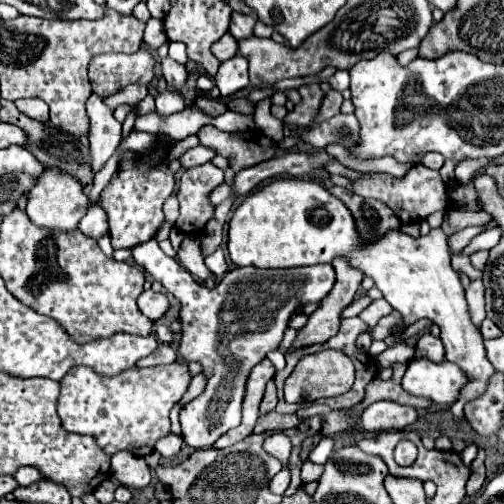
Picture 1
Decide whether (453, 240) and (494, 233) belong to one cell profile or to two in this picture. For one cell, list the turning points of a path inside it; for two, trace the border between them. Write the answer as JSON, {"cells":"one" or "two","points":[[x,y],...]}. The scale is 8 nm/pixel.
{"cells":"two","points":[[462,254],[462,249],[474,237],[477,237],[485,230]]}

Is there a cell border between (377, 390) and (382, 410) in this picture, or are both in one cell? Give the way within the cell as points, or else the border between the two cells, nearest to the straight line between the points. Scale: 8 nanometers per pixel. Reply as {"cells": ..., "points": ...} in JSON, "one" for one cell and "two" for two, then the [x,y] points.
{"cells":"two","points":[[359,415],[370,405],[376,403],[376,401],[383,400],[395,401],[402,405],[406,404],[418,410]]}

